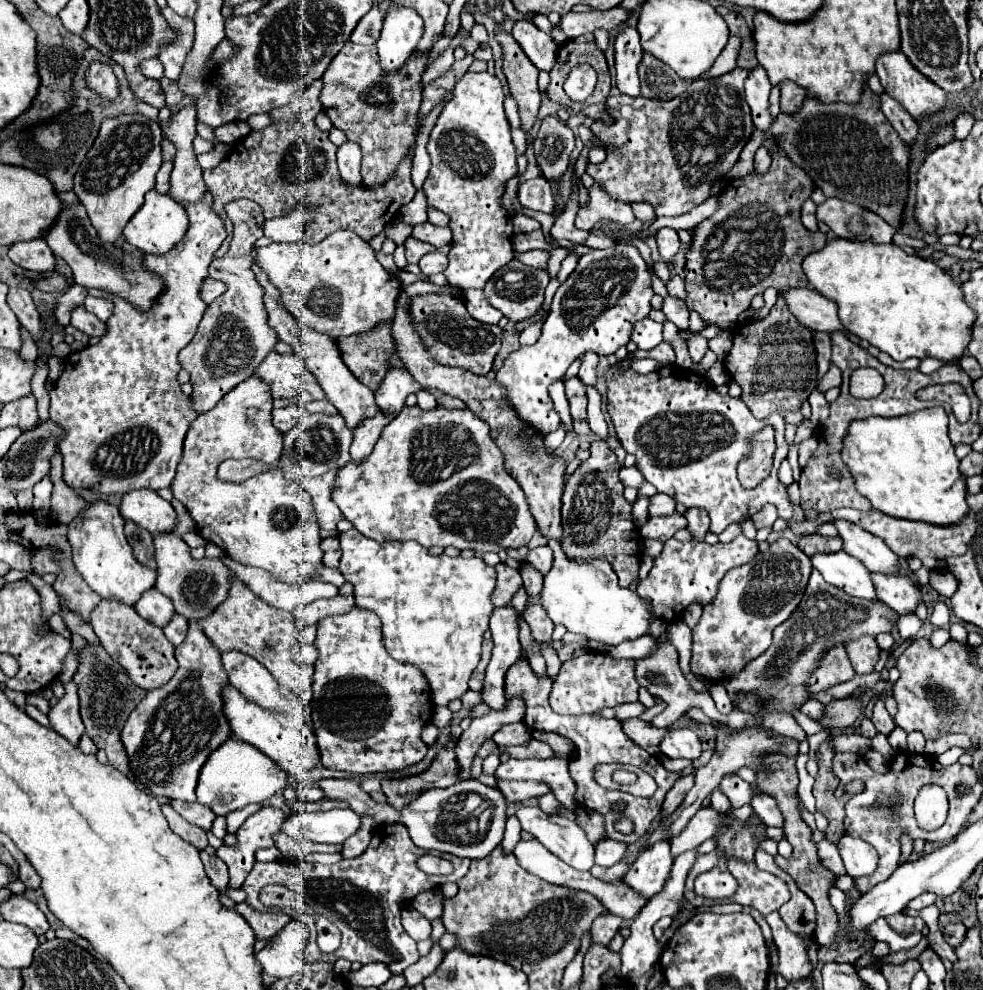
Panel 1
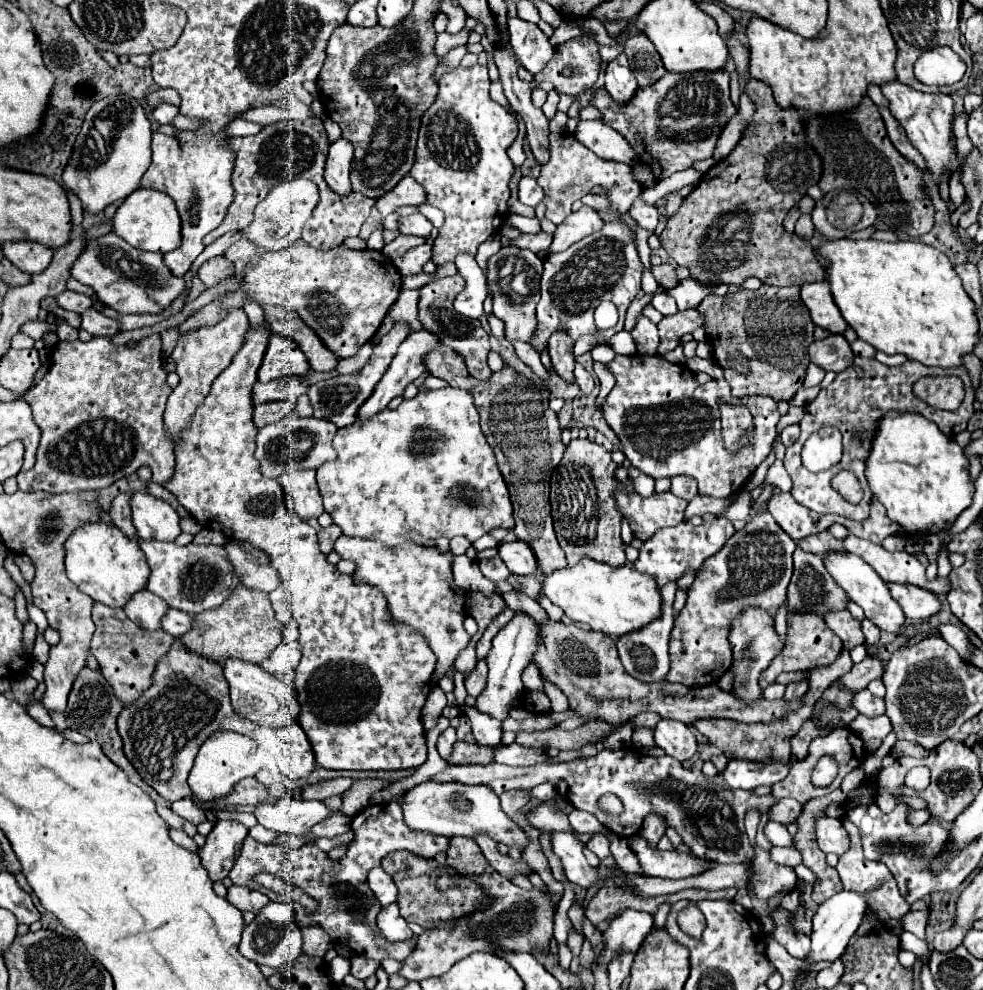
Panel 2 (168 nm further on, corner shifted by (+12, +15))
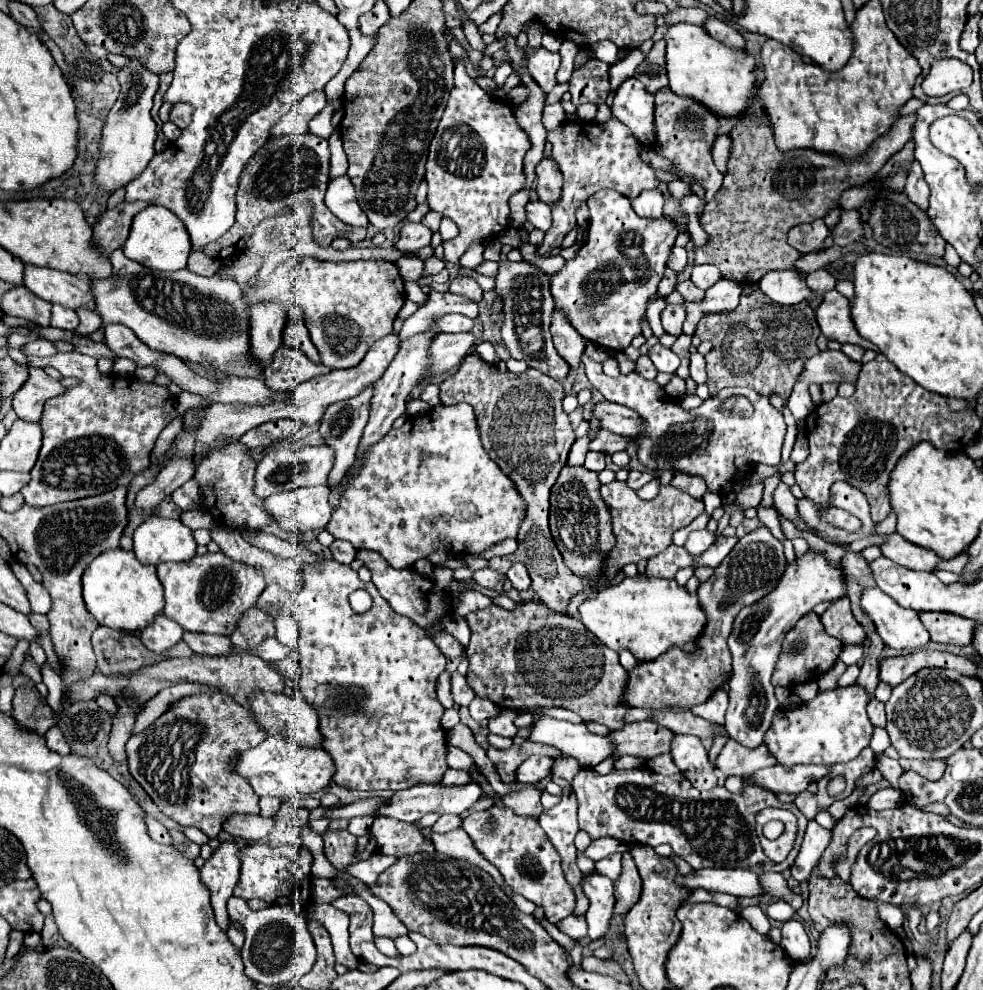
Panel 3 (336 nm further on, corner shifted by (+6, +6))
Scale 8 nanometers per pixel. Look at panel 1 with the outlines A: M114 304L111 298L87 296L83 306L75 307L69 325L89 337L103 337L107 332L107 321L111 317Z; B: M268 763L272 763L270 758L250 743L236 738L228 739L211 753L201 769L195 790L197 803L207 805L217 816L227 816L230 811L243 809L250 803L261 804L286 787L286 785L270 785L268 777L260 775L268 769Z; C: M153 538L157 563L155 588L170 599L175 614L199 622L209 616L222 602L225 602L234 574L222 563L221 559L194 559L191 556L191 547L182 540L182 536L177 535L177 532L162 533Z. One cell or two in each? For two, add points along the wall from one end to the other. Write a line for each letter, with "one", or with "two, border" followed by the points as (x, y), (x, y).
A: two, border (83, 305), (88, 311), (106, 322)
B: one
C: one

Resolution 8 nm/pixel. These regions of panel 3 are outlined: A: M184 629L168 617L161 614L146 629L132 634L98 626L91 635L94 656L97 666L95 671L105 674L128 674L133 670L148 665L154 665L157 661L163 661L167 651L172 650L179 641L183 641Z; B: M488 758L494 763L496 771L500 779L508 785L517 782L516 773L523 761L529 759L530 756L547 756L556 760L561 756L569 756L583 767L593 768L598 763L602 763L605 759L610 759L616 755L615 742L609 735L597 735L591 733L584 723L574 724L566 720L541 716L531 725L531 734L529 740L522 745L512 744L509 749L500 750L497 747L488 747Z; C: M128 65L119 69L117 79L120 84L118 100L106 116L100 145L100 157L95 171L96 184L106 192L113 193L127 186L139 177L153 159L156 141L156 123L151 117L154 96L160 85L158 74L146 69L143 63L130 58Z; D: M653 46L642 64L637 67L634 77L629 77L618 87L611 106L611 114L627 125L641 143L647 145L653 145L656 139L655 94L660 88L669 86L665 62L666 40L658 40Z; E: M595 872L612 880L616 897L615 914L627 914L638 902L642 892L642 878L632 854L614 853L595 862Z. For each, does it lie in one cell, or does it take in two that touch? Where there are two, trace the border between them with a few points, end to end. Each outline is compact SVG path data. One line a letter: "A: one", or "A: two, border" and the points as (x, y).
A: two, border (138, 633), (137, 635), (143, 644), (162, 658)
B: two, border (529, 740), (555, 746), (562, 755)
C: one
D: two, border (634, 77), (643, 86), (654, 95)
E: two, border (621, 854), (621, 872), (618, 878), (612, 881)

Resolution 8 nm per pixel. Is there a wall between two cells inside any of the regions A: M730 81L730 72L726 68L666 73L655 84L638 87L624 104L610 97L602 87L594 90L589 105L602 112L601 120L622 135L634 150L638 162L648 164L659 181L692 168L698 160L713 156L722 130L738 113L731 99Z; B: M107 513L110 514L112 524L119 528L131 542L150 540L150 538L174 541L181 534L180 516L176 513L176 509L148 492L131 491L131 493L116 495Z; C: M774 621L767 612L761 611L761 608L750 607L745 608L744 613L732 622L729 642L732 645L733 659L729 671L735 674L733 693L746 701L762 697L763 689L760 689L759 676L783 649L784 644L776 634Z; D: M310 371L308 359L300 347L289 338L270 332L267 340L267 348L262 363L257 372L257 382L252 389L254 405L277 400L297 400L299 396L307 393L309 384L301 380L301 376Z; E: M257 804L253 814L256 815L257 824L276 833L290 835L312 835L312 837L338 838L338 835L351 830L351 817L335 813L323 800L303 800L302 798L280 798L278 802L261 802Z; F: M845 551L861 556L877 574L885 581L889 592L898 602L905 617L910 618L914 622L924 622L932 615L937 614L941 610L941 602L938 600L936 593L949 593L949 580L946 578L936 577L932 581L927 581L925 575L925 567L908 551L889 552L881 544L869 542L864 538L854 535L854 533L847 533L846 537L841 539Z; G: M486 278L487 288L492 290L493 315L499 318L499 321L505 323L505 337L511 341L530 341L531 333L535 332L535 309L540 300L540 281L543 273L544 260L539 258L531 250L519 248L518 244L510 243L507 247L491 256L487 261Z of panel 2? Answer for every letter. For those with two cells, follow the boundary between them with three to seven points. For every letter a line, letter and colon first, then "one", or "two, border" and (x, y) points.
A: one
B: two, border (131, 493), (128, 501), (131, 511), (131, 522), (135, 533), (140, 539)
C: one
D: two, border (300, 377), (284, 376), (265, 382), (257, 381)
E: two, border (335, 813), (318, 822), (308, 833)
F: two, border (885, 582), (914, 583), (935, 593)
G: one

